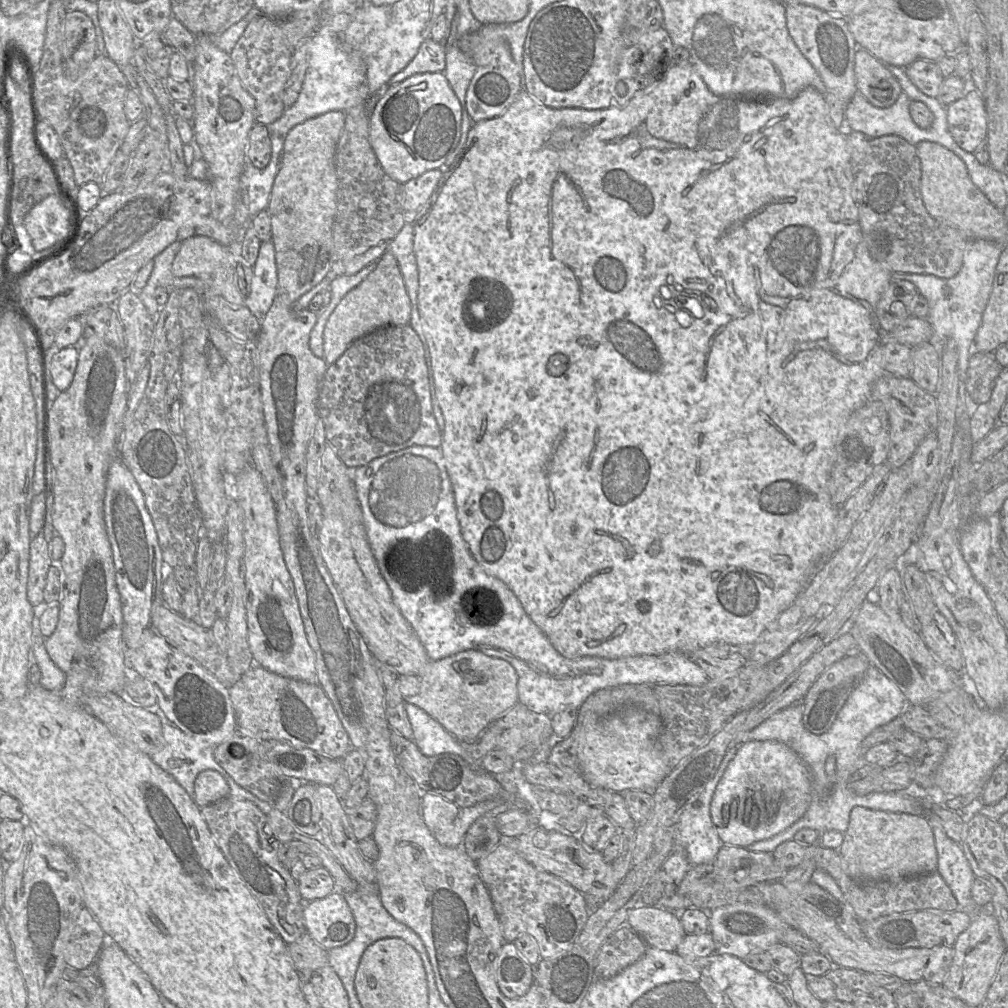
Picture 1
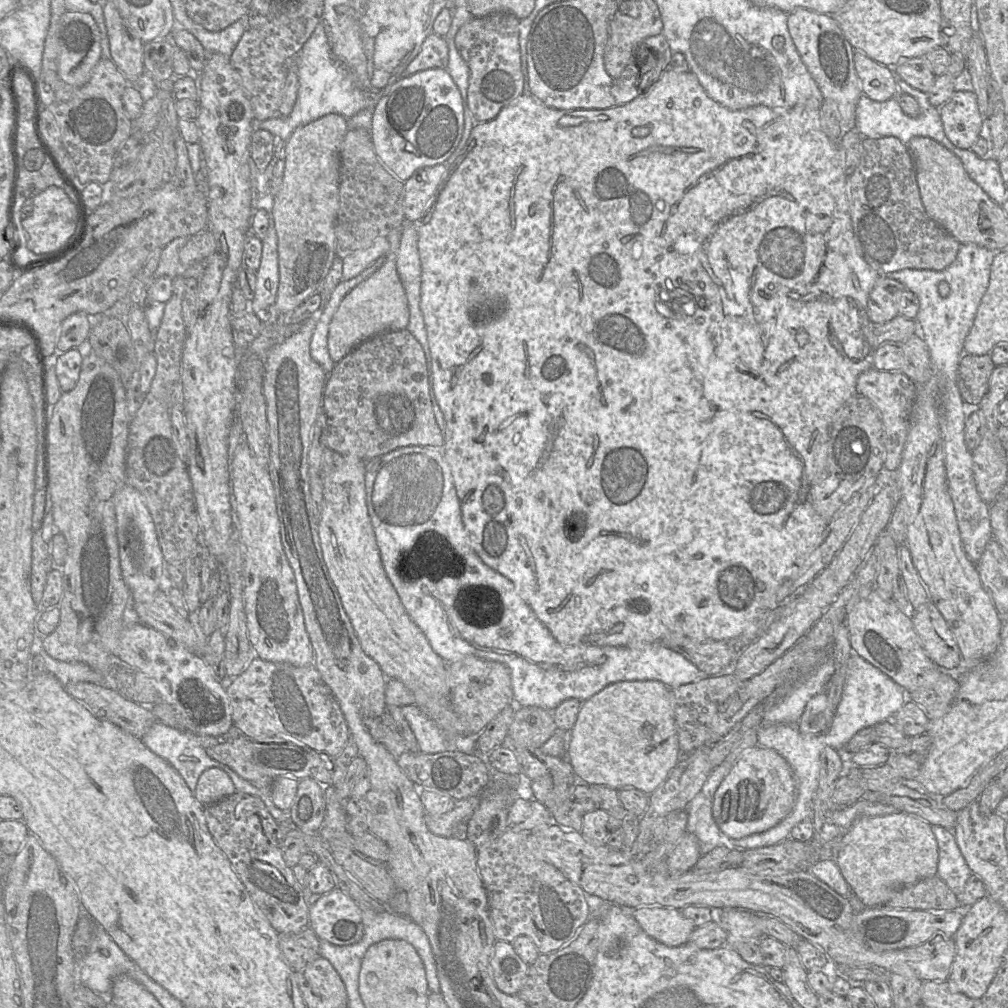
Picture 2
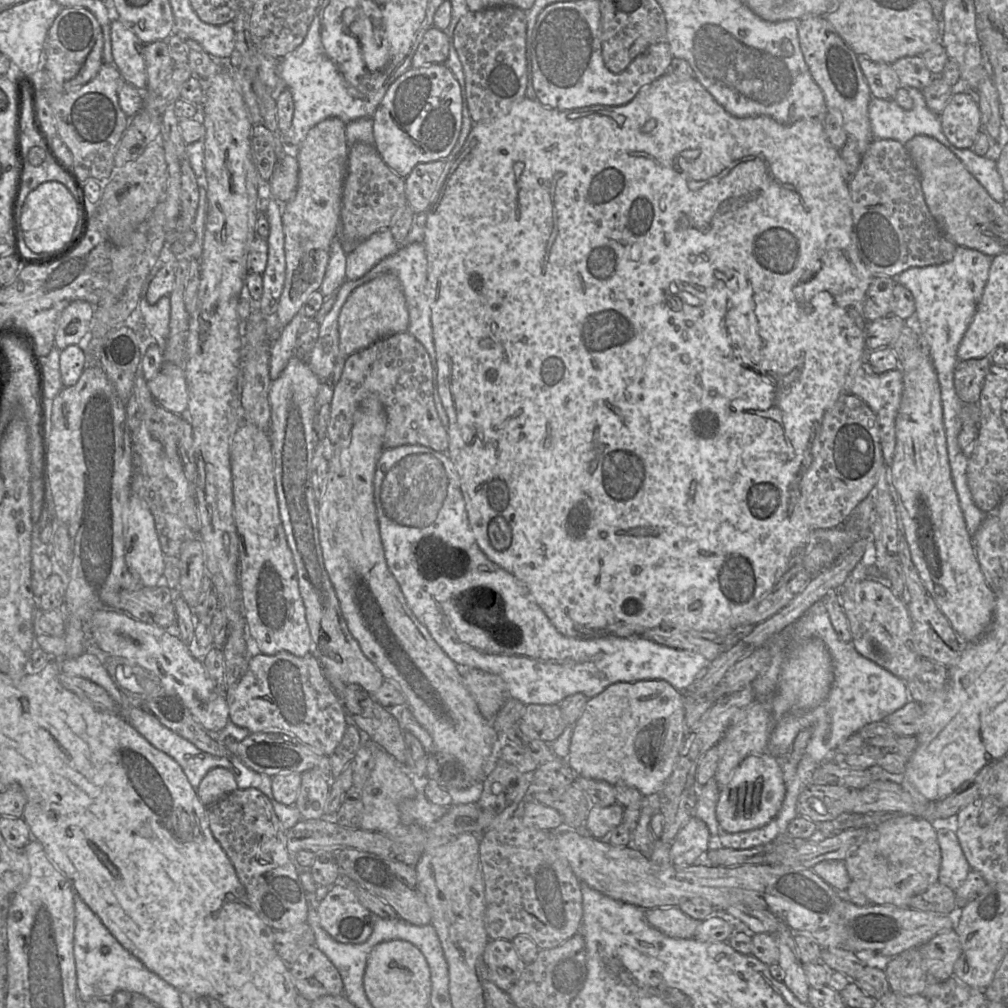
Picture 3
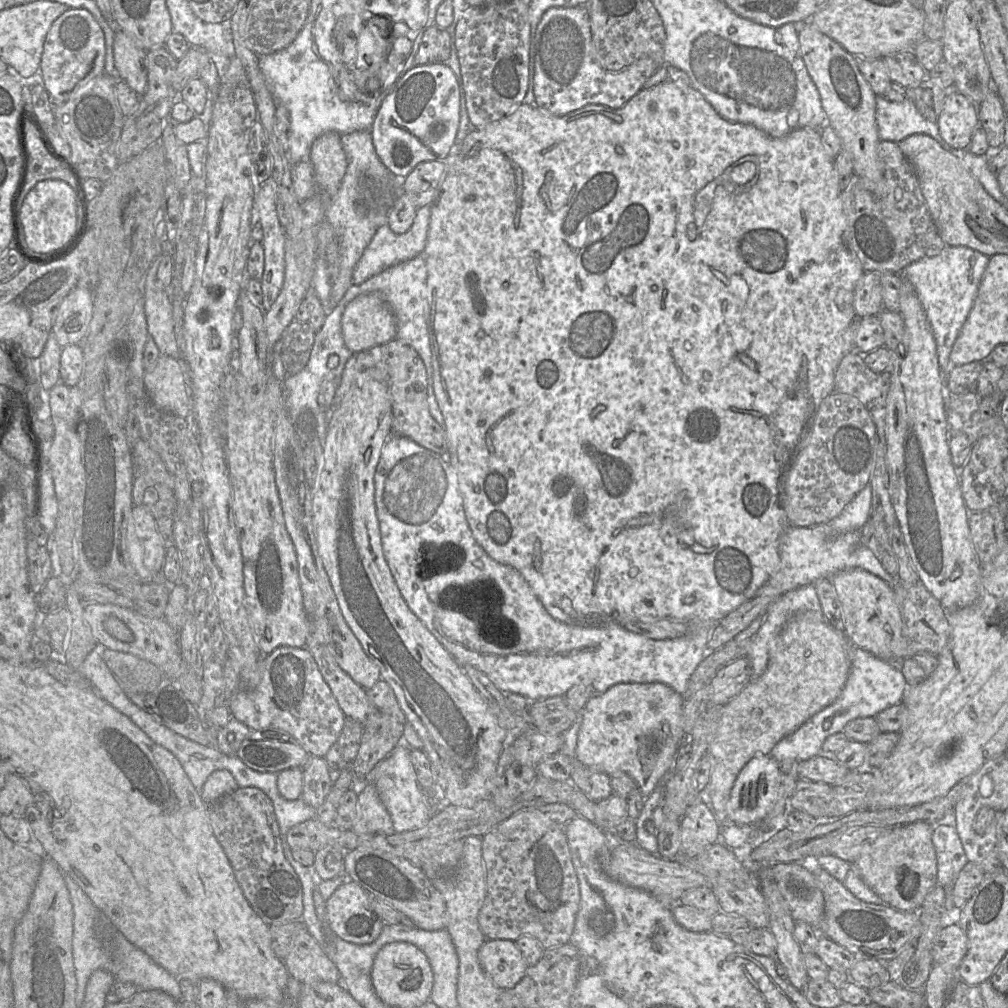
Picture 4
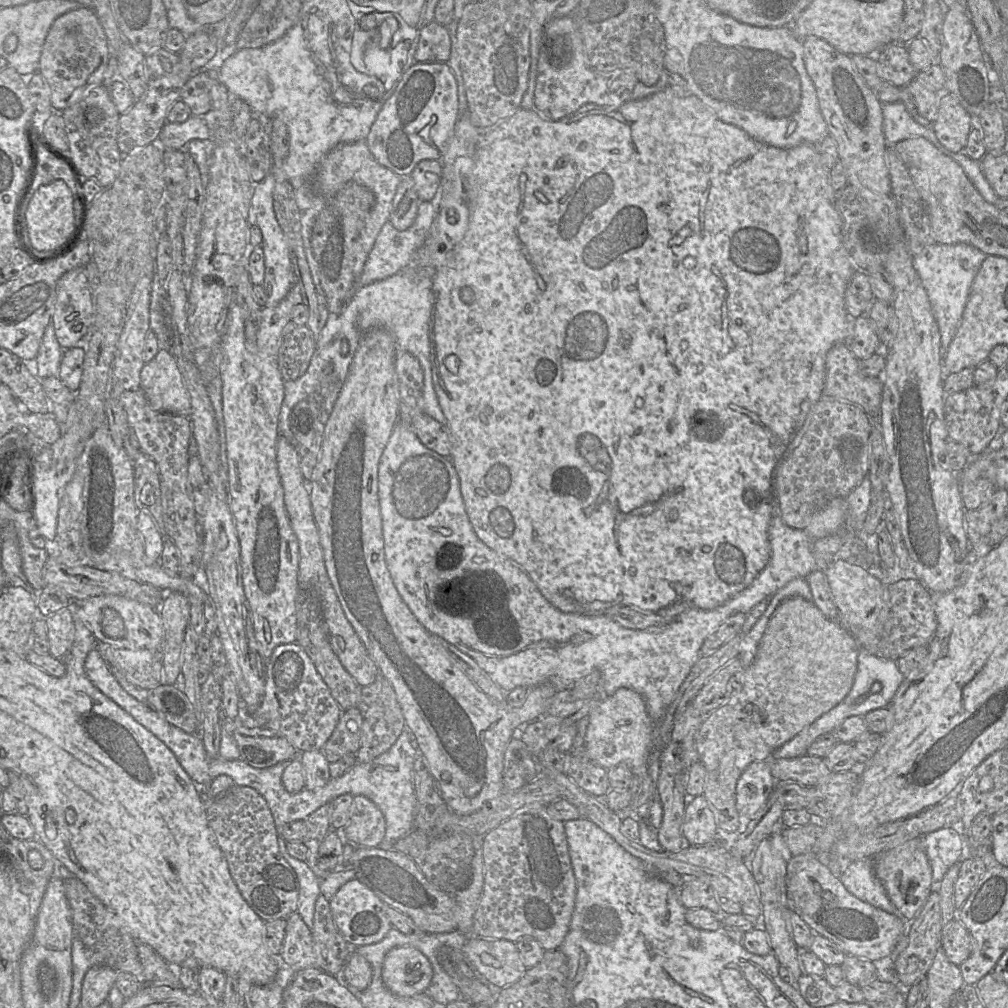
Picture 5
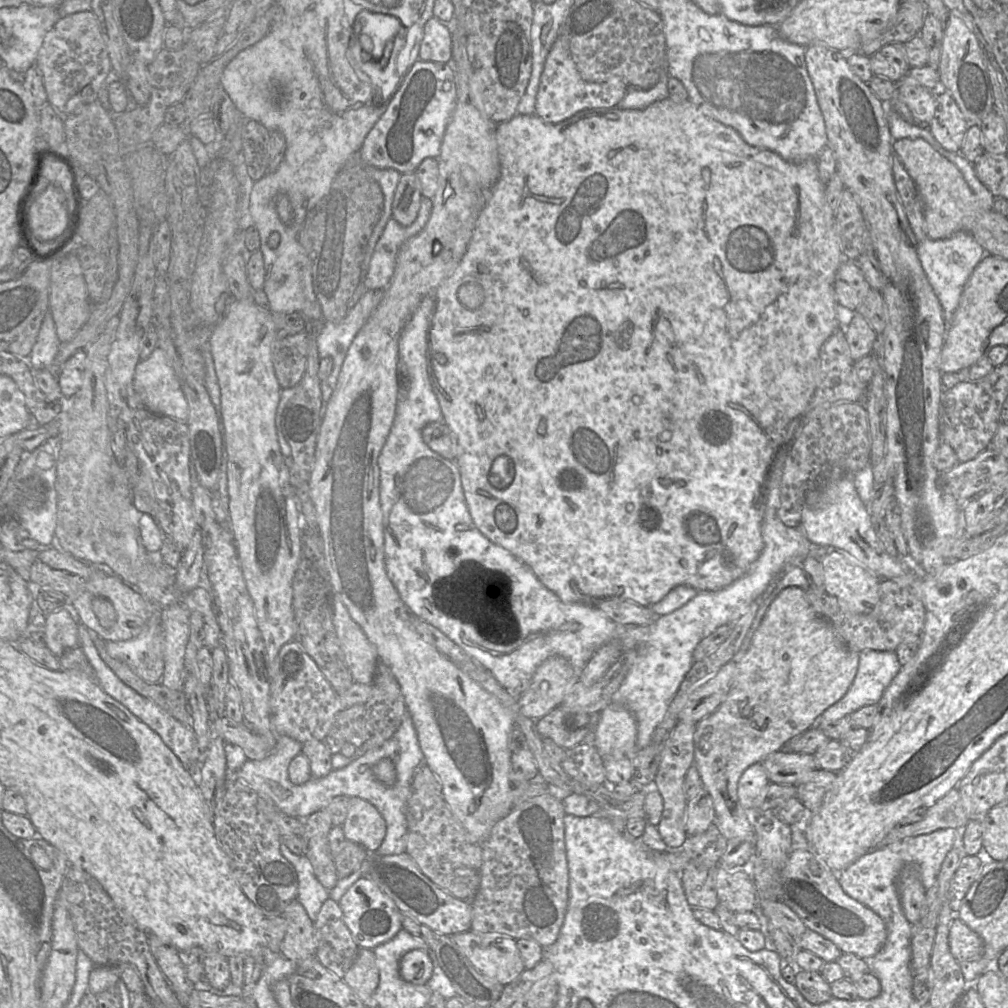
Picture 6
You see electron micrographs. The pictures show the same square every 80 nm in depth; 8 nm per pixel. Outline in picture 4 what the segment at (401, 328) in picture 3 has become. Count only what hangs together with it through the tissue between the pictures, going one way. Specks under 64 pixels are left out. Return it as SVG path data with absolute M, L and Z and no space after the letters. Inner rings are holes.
M366 293L345 307L341 328L344 343L352 353L382 345L397 338L397 324L388 301L380 294Z

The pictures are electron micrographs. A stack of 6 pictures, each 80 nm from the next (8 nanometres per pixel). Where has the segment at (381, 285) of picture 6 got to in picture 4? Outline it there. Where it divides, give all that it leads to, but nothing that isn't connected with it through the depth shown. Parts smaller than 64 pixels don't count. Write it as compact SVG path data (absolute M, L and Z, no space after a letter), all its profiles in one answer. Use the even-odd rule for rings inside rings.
M430 205L417 208L412 226L404 234L395 234L387 224L379 227L353 271L352 283L361 284L387 268L423 255L427 243L430 213Z

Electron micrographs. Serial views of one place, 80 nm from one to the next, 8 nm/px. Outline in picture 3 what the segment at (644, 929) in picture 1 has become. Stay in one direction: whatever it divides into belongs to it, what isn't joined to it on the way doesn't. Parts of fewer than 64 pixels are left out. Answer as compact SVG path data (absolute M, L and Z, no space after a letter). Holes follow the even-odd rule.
M658 907L645 910L649 925L674 939L694 938L696 929L701 923L683 913L679 907Z

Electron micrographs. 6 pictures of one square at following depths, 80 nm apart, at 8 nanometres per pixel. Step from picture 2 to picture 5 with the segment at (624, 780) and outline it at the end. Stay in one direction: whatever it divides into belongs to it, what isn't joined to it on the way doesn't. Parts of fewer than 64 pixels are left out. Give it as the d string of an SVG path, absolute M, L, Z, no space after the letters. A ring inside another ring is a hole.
M619 688L613 695L596 702L589 712L589 724L584 737L584 750L596 764L609 769L626 763L633 775L648 773L648 760L654 749L656 725L648 715L642 695L630 688Z

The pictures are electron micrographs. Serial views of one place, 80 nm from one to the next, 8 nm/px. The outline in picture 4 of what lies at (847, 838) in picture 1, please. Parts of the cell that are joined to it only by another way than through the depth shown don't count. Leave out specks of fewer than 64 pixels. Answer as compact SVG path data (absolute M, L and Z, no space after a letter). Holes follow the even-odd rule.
M924 821L891 827L851 864L884 904L903 912L918 911L928 892L938 884L932 832L933 824Z

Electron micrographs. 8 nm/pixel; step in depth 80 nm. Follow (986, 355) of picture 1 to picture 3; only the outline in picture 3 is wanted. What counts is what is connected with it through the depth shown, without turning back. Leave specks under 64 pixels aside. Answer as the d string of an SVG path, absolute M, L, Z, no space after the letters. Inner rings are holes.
M990 357L958 361L954 370L954 388L963 404L979 402L991 364Z

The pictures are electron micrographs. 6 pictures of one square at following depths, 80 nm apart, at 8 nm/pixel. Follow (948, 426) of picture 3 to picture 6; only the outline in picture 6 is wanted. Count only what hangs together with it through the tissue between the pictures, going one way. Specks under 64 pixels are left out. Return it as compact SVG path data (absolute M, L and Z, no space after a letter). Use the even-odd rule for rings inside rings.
M958 231L946 239L926 238L918 243L917 253L926 278L941 304L944 319L948 325L958 307L970 275L985 256L986 251L970 233Z

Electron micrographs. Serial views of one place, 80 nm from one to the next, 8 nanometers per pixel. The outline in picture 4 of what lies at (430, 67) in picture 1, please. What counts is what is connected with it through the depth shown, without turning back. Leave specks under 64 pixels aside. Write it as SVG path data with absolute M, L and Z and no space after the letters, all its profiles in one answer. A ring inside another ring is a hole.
M432 25L423 34L414 58L415 65L446 63L450 57L450 36L447 30Z

